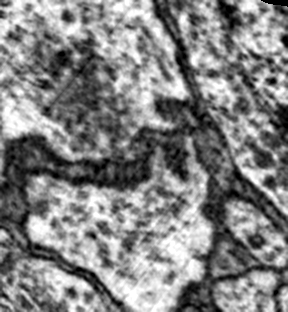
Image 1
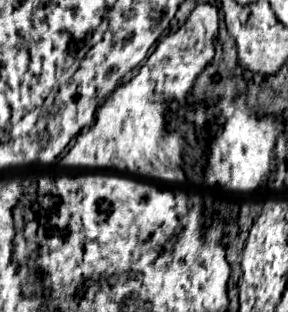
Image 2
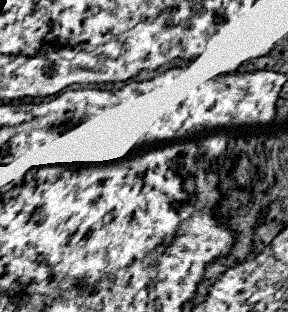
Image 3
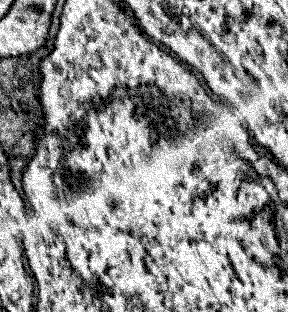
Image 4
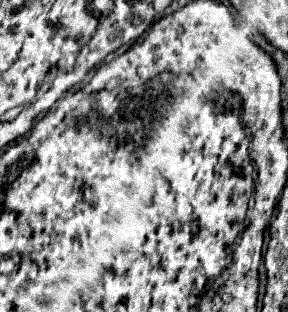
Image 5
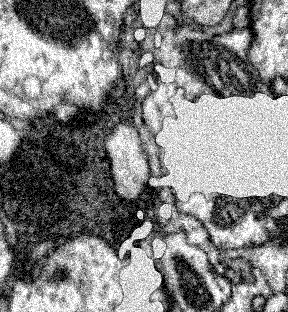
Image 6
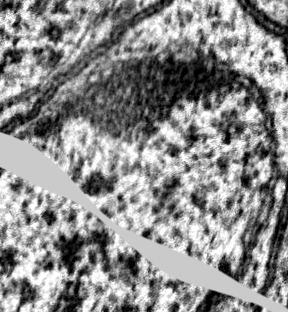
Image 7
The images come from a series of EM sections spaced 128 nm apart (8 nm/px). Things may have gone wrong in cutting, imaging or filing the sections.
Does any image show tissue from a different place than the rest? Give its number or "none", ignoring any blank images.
6

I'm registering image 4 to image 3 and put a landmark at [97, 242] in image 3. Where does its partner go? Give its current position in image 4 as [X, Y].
[137, 265]

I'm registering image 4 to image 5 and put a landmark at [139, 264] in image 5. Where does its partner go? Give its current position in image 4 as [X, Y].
[143, 267]

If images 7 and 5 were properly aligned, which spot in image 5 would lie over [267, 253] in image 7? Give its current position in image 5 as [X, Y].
[265, 258]

